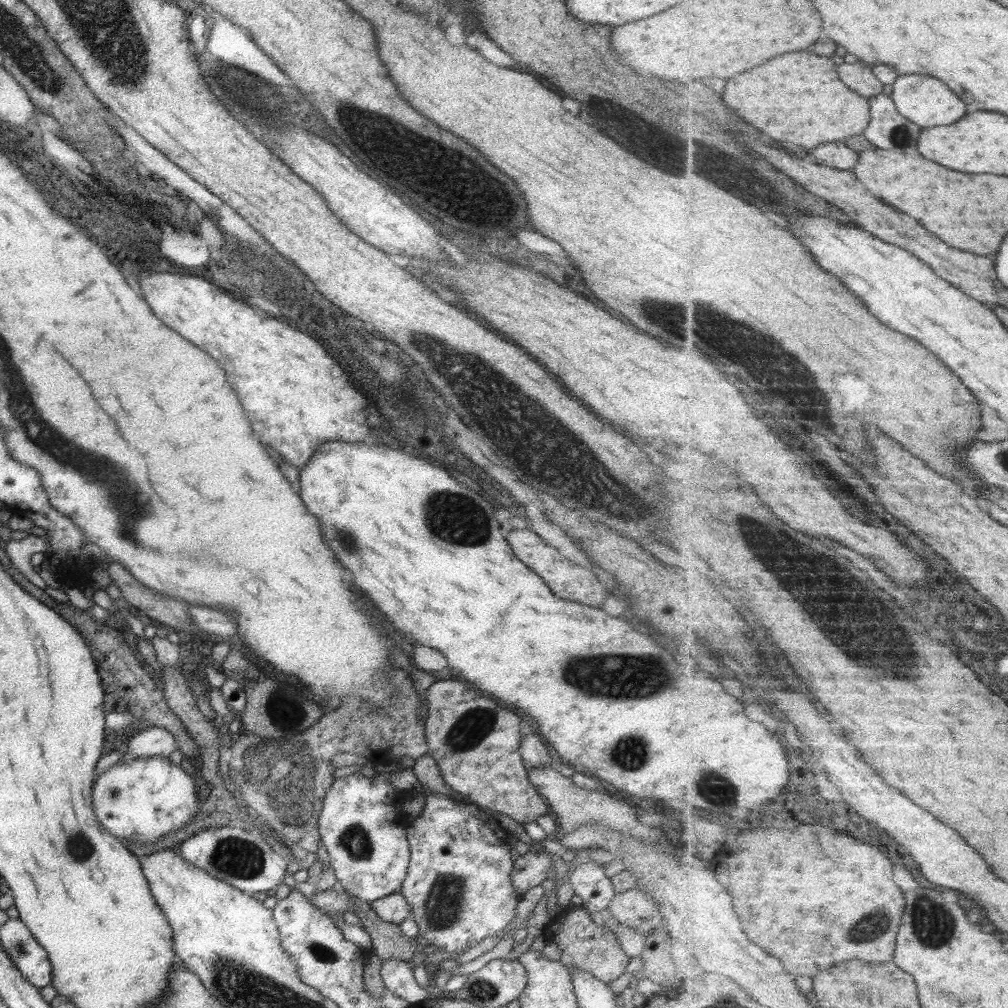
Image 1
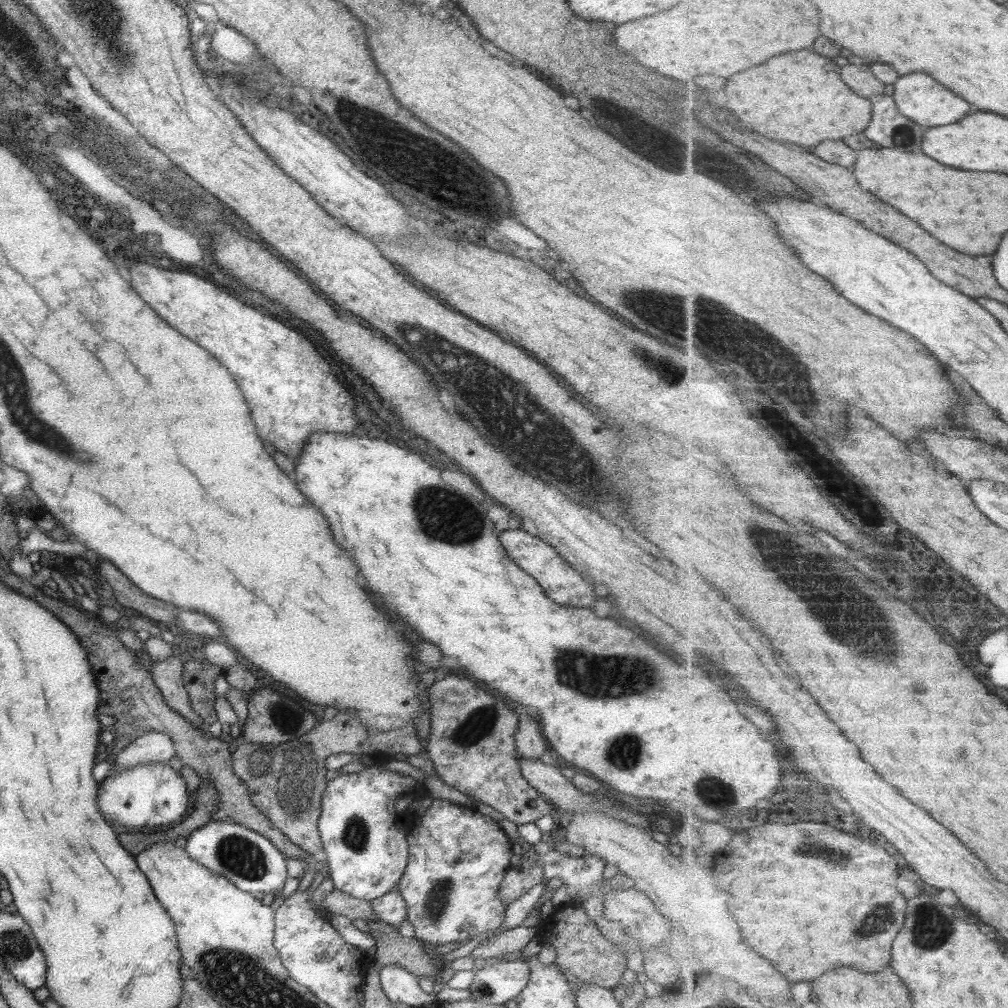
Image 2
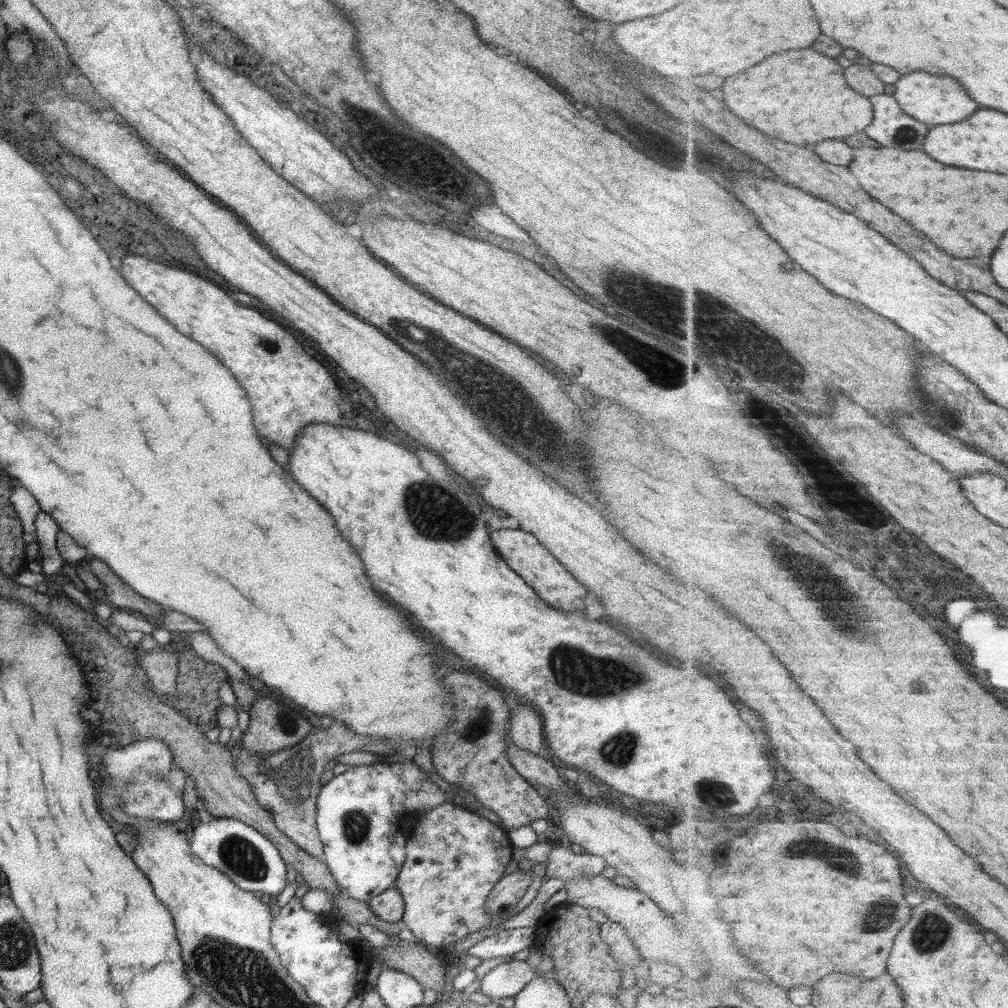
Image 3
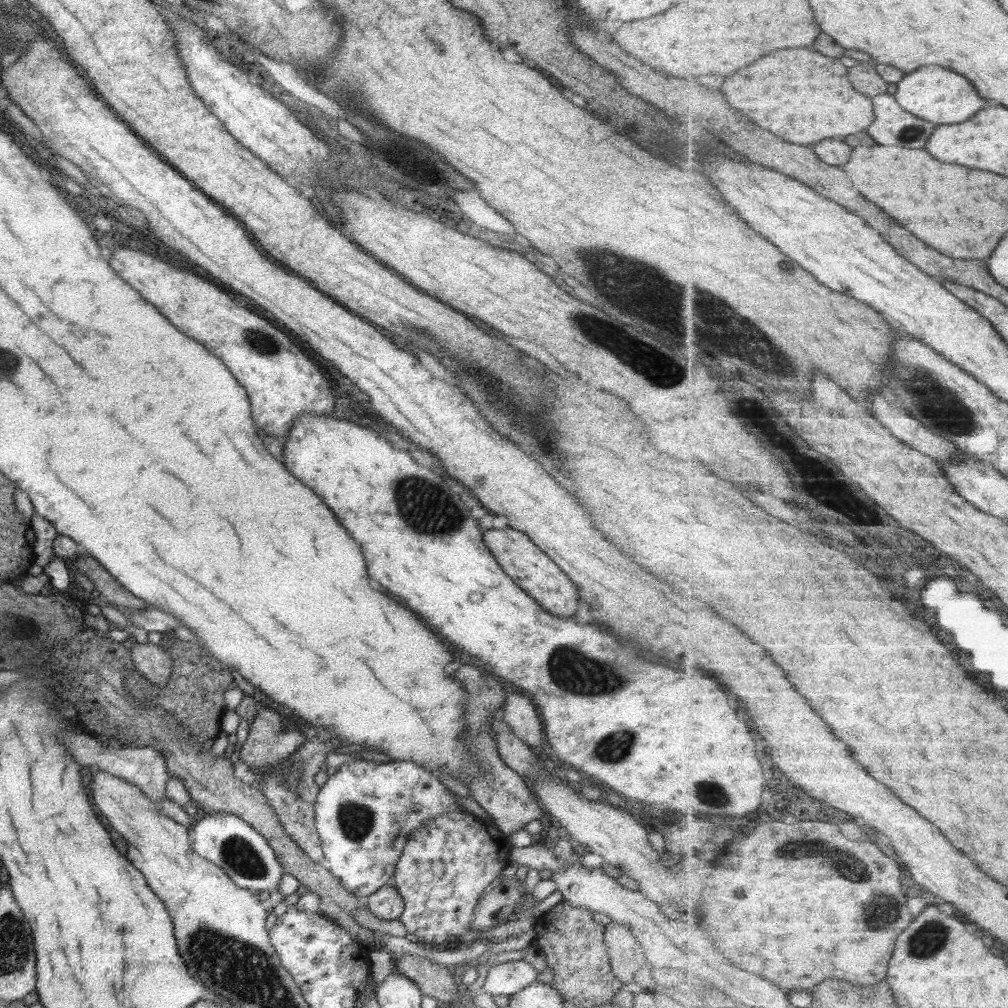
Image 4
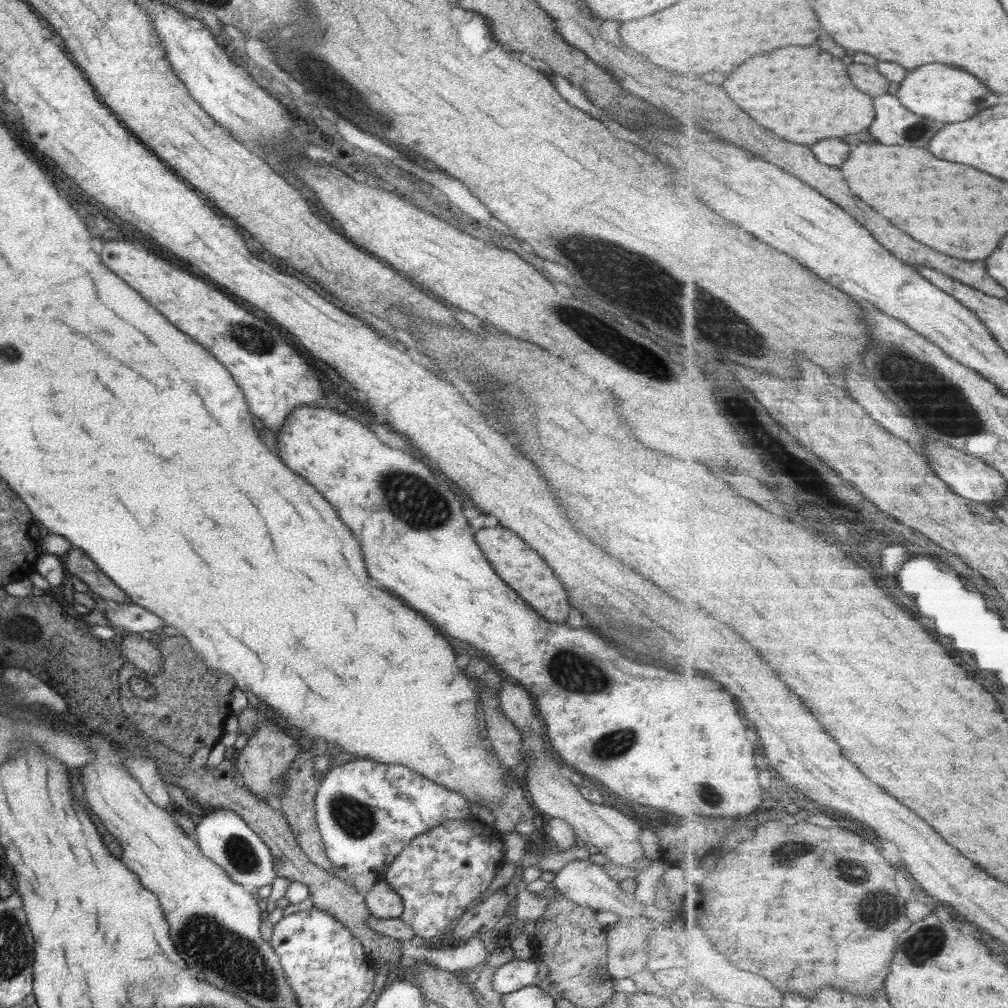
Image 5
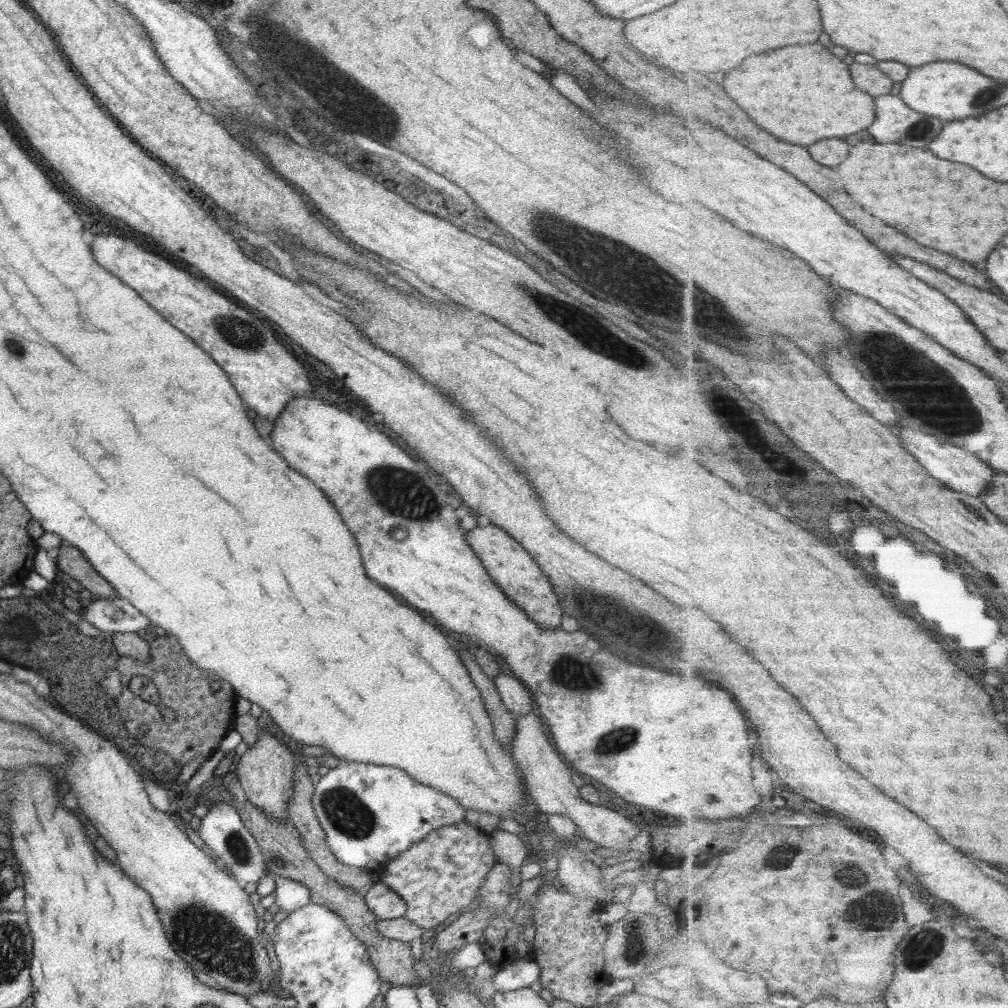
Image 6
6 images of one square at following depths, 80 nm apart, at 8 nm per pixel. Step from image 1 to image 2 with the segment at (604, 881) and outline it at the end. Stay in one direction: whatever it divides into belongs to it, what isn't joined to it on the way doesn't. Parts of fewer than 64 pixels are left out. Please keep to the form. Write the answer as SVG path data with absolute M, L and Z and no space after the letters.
M554 849L540 858L543 879L559 878L570 892L583 892L586 899L582 908L592 921L602 916L602 894L604 889L603 862L599 858L584 854L571 858Z

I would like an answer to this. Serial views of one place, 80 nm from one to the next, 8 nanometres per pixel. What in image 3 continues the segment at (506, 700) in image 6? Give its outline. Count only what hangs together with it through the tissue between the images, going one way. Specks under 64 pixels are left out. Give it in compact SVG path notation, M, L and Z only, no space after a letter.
M510 698L510 700L510 711L506 715L507 738L511 739L515 746L537 754L539 748L543 746L541 720L529 706L515 702L515 698Z

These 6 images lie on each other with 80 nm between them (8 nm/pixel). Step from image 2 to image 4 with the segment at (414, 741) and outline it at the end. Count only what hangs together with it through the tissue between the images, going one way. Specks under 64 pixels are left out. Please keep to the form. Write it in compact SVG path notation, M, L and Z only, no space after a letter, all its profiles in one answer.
M330 734L329 742L320 743L317 737L309 739L302 744L293 754L276 762L268 772L249 774L247 779L253 788L259 789L267 799L268 805L276 813L276 818L283 831L291 841L313 862L325 866L325 860L320 848L320 841L314 828L314 800L318 793L317 784L313 776L319 772L319 766L325 762L325 752L334 752L341 747L338 736Z

